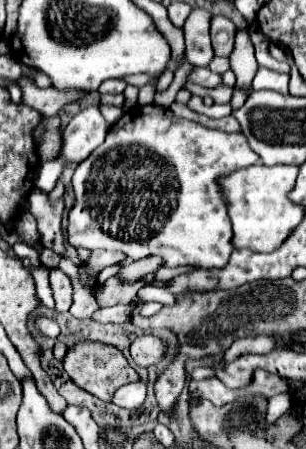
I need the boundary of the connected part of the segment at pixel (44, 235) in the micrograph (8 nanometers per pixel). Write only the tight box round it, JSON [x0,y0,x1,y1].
[29,188,65,255]

